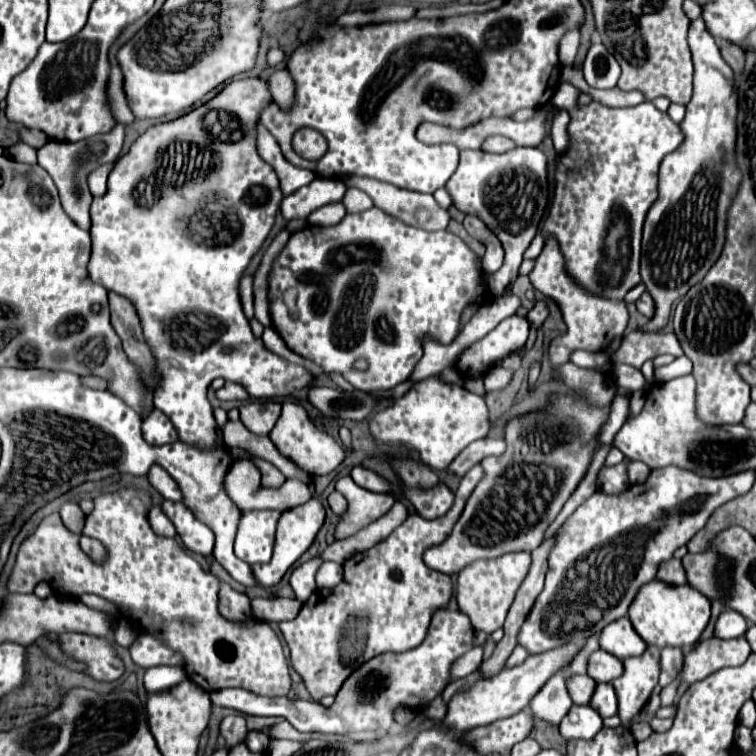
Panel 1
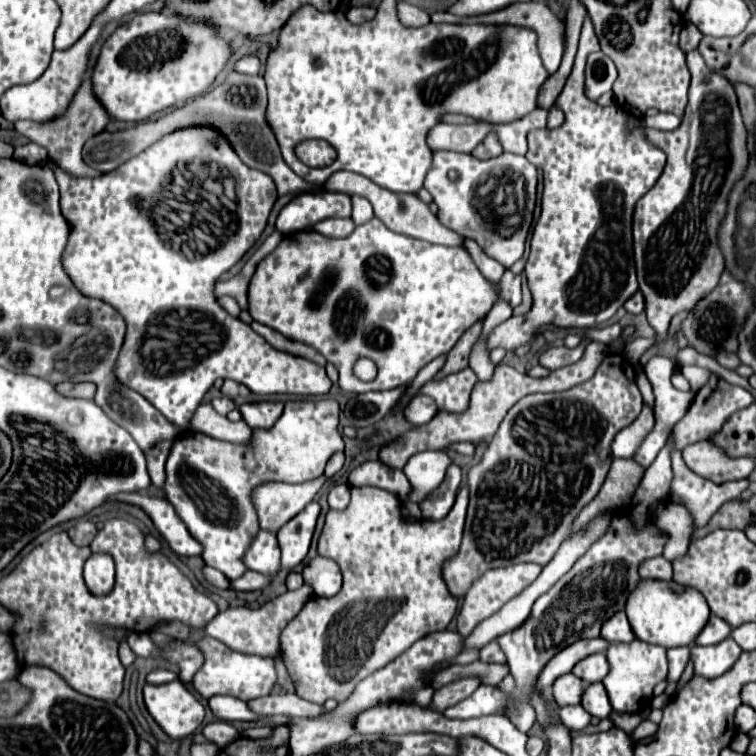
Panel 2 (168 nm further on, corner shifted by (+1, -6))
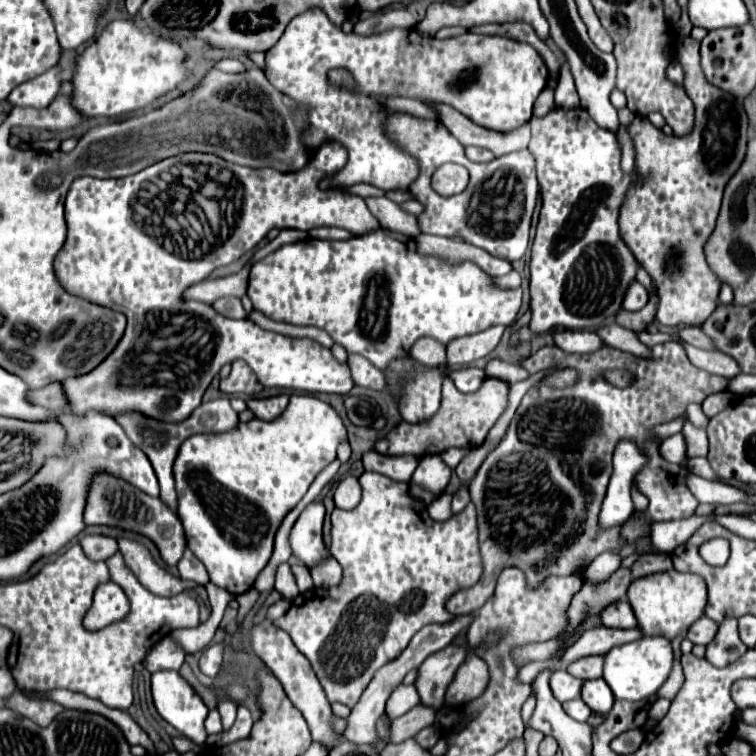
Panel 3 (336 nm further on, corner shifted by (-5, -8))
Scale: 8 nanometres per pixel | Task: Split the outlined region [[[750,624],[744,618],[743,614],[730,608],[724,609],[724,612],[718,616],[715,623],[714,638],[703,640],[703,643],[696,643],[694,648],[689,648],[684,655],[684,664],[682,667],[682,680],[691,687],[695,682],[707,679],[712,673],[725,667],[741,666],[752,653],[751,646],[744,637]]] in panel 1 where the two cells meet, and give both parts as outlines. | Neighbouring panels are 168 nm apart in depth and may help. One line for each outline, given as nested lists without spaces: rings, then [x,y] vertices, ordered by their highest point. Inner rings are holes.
[[[726,608],[715,623],[714,637],[725,640],[744,637],[749,627],[743,614]]]
[[[714,637],[696,643],[684,655],[682,680],[691,687],[725,667],[741,666],[752,651],[747,638],[721,639]]]

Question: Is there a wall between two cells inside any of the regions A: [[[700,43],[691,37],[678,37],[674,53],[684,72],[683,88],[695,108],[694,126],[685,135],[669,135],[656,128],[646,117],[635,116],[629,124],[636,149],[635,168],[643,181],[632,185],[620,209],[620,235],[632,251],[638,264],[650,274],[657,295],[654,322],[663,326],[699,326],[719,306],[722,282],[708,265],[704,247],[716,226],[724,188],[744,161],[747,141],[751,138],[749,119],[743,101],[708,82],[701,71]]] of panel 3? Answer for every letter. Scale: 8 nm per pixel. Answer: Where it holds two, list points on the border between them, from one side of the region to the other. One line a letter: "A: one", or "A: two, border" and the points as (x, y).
A: one

